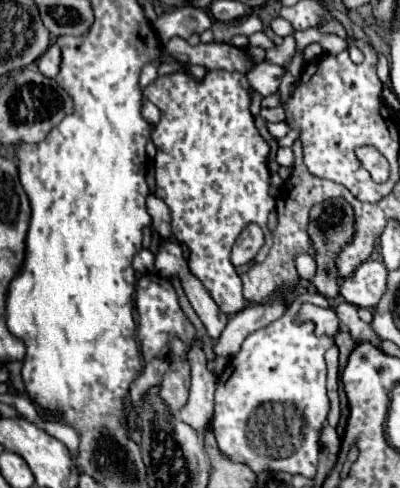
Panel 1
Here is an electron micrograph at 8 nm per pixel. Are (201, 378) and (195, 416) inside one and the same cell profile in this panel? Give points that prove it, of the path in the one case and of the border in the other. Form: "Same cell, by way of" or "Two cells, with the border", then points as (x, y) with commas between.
Same cell, by way of (200, 397)

